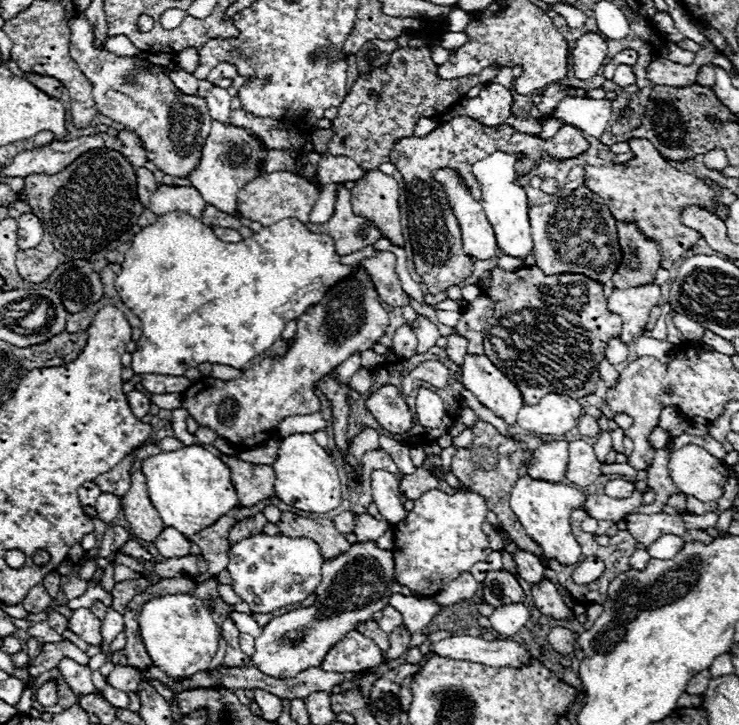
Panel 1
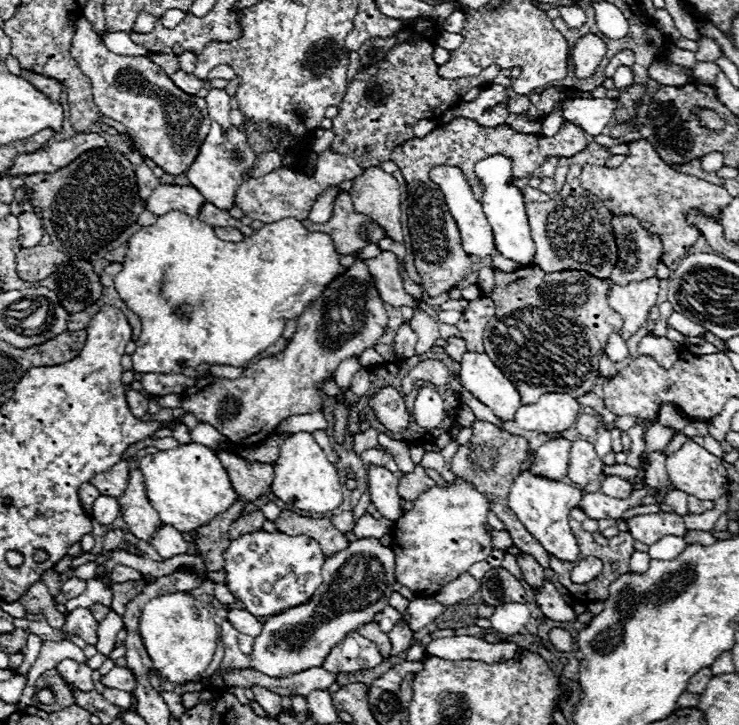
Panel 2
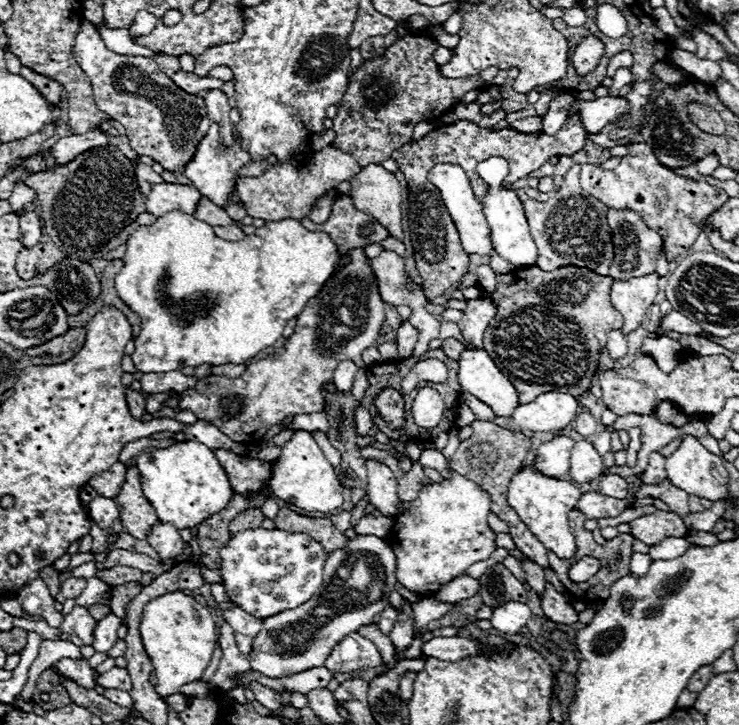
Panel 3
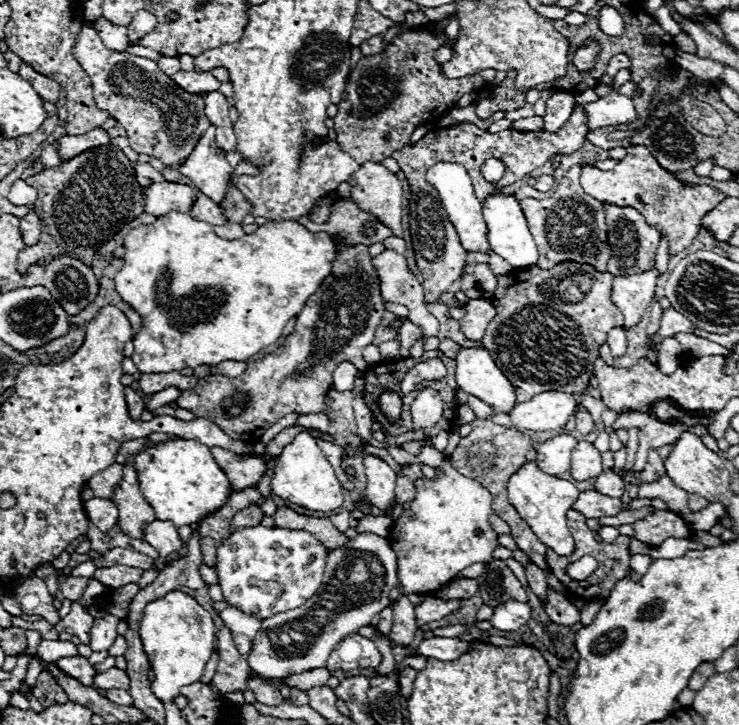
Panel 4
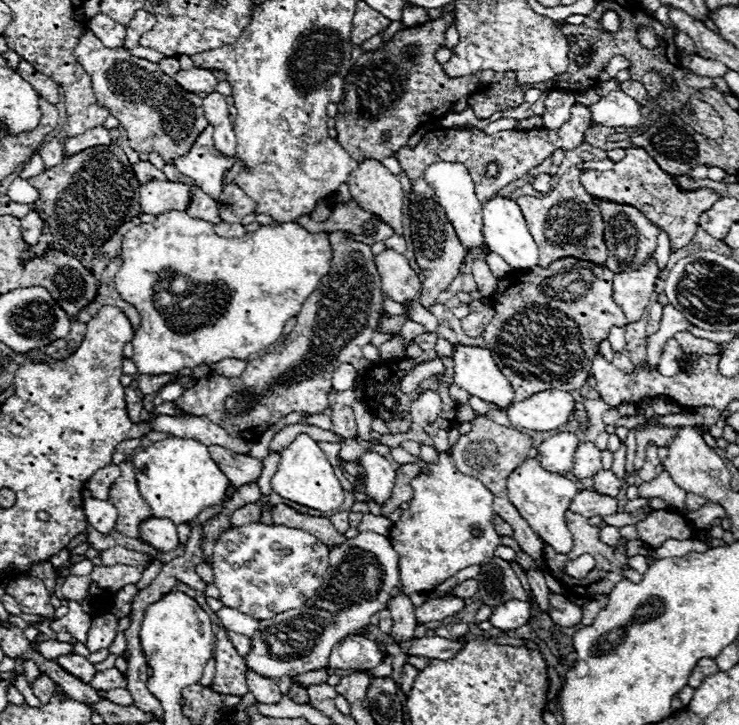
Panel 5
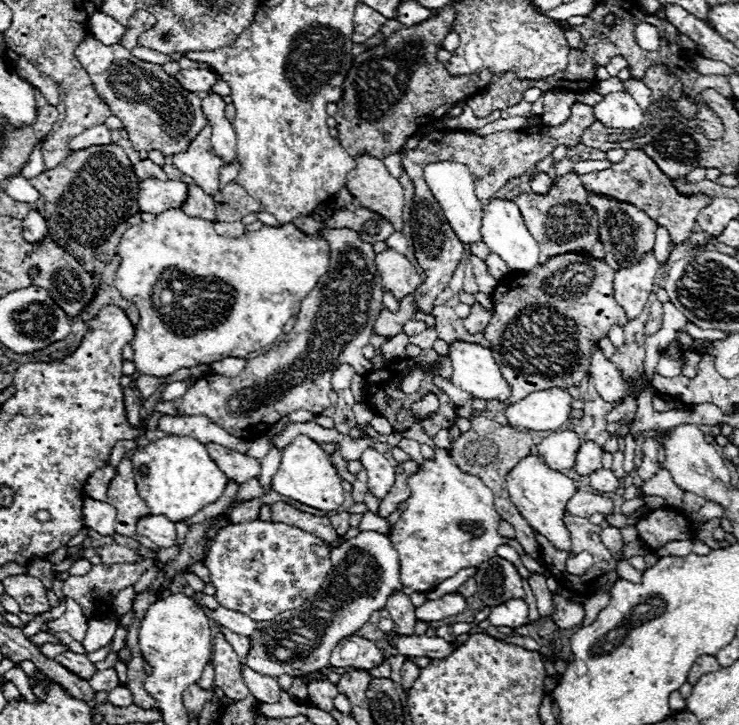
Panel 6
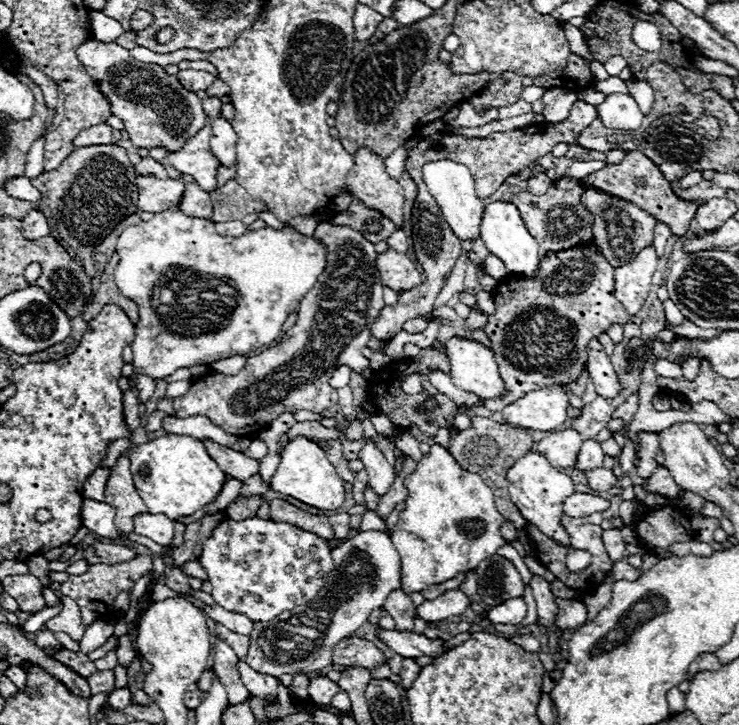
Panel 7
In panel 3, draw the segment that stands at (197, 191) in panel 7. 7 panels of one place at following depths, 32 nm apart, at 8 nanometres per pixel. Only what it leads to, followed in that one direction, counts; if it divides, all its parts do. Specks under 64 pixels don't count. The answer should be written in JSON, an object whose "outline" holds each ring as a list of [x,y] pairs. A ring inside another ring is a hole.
{"outline":[[[202,198],[202,202],[198,204],[198,210],[196,210],[194,216],[196,216],[198,220],[208,222],[210,226],[214,226],[214,224],[238,224],[238,226],[240,226],[240,222],[232,220],[222,208],[218,208],[216,204],[212,204],[208,198]]]}

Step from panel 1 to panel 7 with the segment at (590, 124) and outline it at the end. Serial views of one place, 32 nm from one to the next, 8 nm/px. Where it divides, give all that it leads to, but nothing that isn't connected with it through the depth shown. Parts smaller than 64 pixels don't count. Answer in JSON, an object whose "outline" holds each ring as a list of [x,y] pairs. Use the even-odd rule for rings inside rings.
{"outline":[[[608,94],[606,100],[596,106],[596,114],[606,128],[620,130],[636,130],[644,118],[630,94]]]}

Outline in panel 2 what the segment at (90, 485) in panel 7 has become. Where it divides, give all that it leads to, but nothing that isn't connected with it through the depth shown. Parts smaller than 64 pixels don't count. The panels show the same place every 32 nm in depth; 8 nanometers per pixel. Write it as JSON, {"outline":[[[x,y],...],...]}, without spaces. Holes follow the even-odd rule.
{"outline":[[[120,460],[114,468],[110,468],[108,472],[98,474],[96,478],[92,478],[90,482],[108,496],[122,496],[126,486],[128,486],[128,474],[130,474],[130,462],[128,460]]]}

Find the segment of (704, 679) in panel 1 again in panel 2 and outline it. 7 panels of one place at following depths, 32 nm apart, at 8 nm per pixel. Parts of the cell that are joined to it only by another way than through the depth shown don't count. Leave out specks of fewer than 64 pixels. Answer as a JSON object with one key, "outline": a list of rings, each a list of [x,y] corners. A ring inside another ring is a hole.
{"outline":[[[702,668],[700,672],[696,672],[692,678],[690,678],[690,682],[688,682],[688,692],[692,692],[692,694],[702,694],[704,690],[706,690],[706,686],[708,686],[708,682],[710,682],[710,678],[712,678],[712,672],[710,672],[710,668]]]}

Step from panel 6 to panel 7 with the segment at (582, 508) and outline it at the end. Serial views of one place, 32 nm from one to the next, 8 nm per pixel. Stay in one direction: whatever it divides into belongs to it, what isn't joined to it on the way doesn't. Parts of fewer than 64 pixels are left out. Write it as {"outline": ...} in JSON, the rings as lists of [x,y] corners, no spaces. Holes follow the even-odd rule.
{"outline":[[[576,492],[574,496],[566,498],[564,504],[564,514],[566,516],[574,516],[574,518],[586,518],[594,512],[604,512],[610,508],[610,502],[606,498],[594,496],[594,494],[584,494],[584,492]]]}

